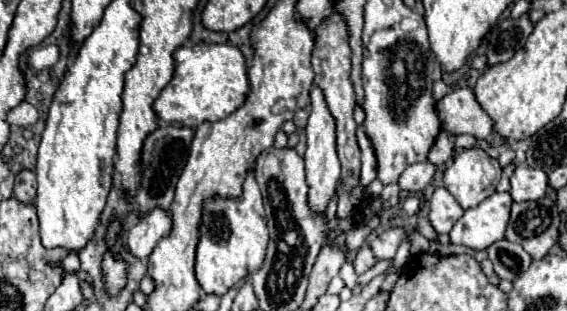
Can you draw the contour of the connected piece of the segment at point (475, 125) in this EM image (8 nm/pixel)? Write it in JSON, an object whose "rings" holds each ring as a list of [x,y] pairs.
{"rings":[[[456,88],[436,104],[442,128],[452,134],[472,134],[478,140],[492,134],[492,118],[480,108],[472,88]]]}

